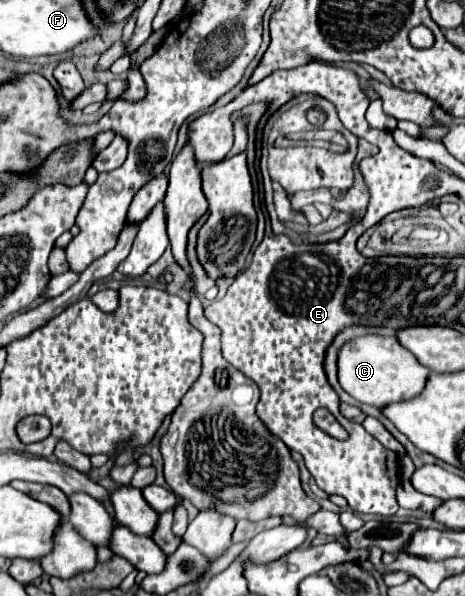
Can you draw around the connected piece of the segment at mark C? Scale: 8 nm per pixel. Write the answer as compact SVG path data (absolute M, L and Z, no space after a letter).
M360 336L346 342L338 354L338 380L340 386L358 402L376 408L386 408L394 402L416 398L428 380L428 368L408 352L396 336Z

